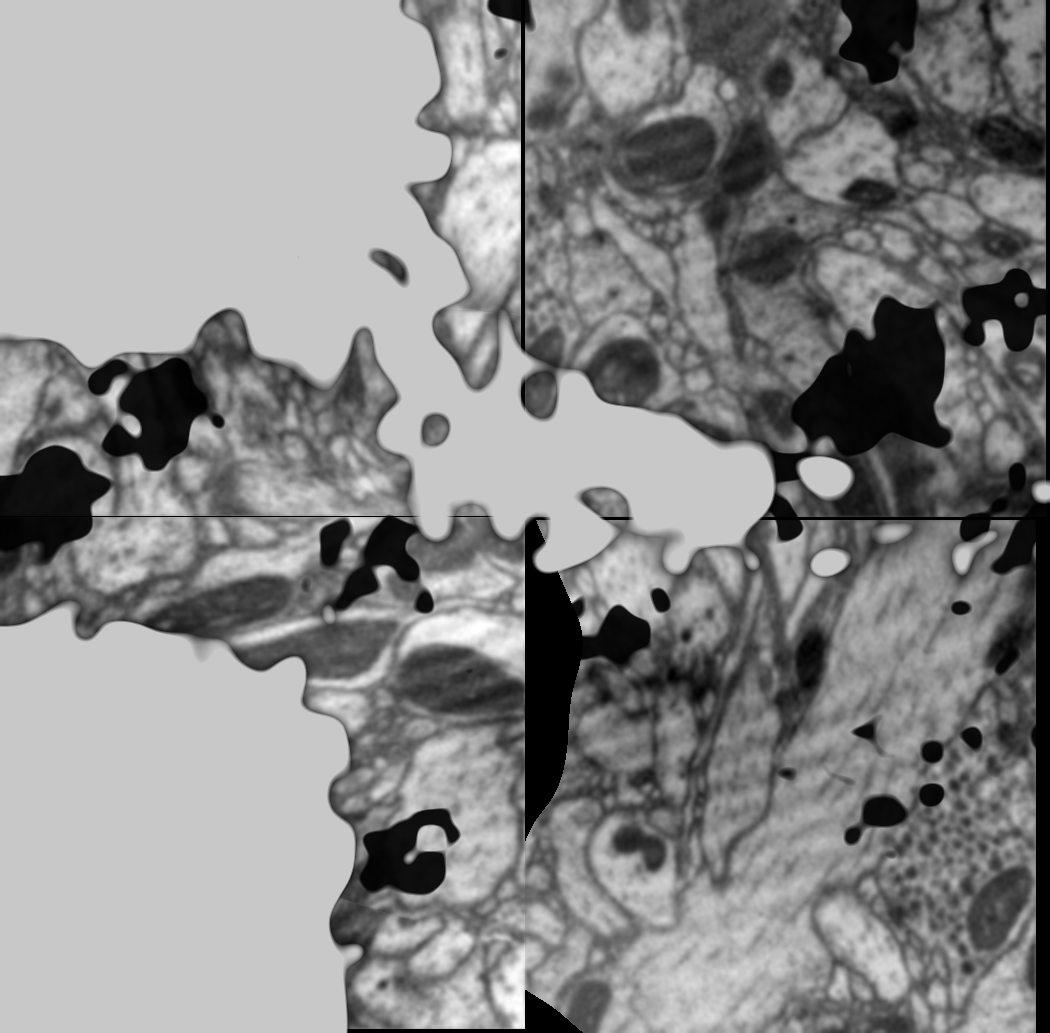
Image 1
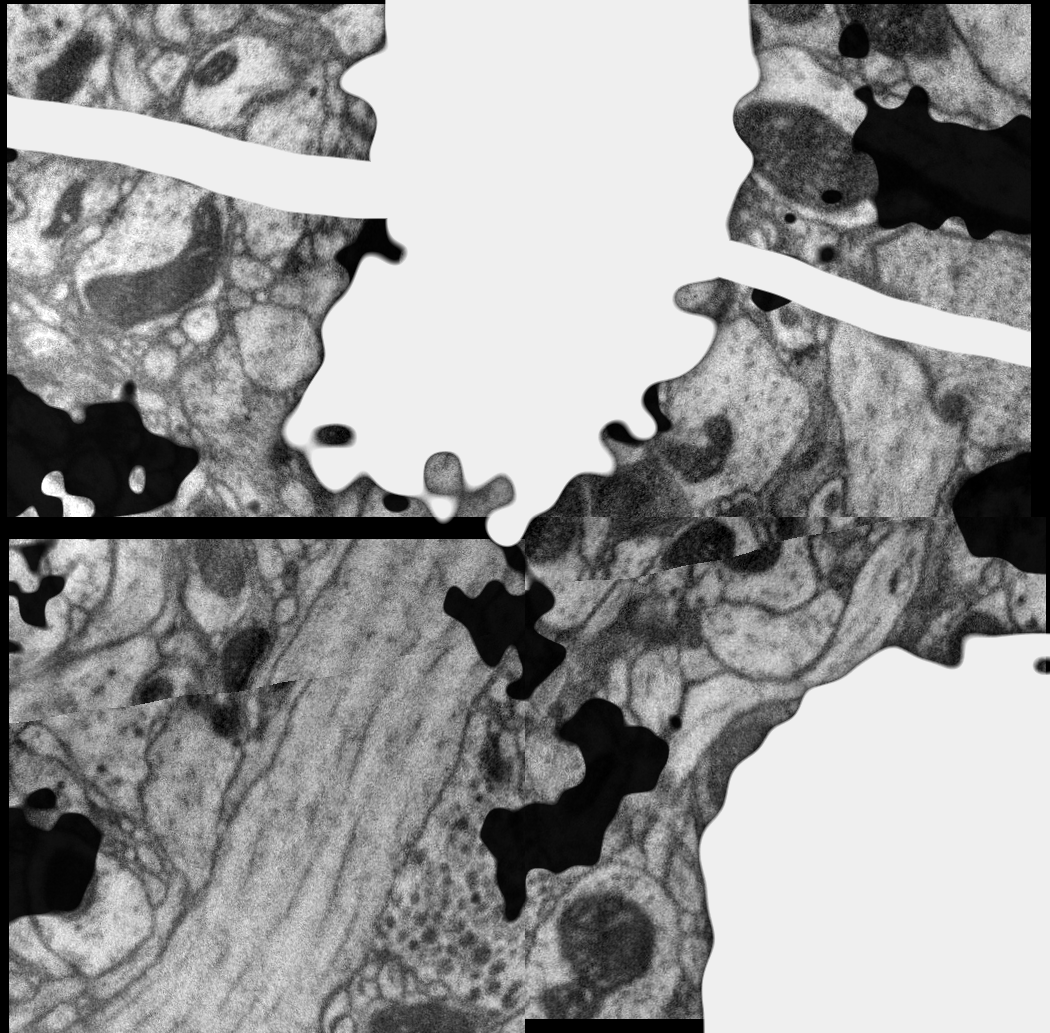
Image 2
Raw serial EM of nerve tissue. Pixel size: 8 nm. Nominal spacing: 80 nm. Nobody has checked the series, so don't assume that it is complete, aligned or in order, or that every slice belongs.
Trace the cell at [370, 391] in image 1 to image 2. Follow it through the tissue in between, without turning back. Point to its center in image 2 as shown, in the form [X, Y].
[281, 347]

